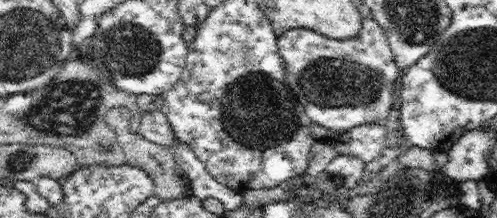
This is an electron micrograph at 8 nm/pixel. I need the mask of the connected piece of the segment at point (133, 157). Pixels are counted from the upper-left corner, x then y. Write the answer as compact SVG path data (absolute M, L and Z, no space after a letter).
M139 133L118 136L126 161L143 169L154 184L154 195L164 200L174 200L192 195L191 181L176 163L171 147L147 141Z

